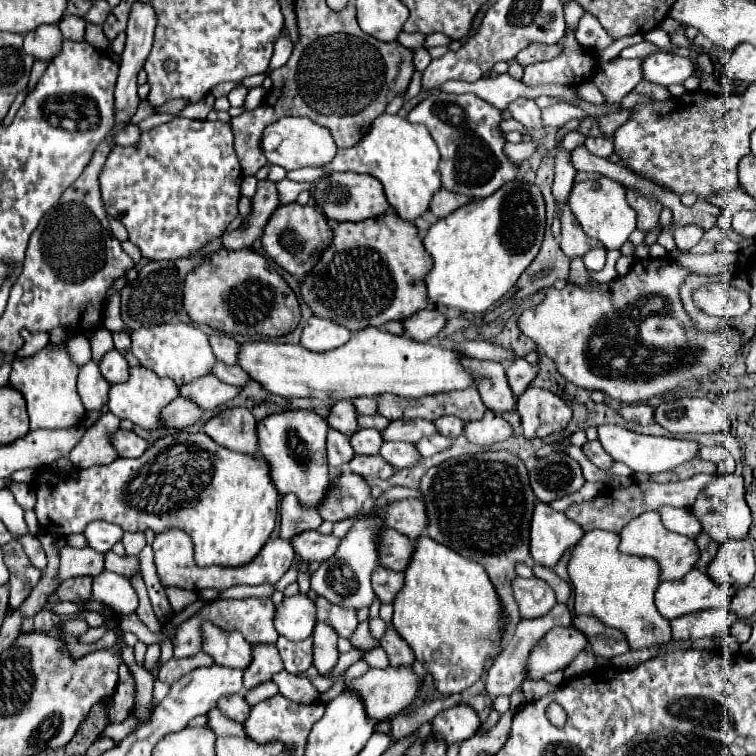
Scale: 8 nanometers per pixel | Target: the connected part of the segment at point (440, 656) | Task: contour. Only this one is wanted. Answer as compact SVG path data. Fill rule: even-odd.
M420 536L414 544L414 552L410 564L404 570L404 586L394 598L394 616L392 628L408 642L414 650L416 660L422 662L424 670L432 674L436 690L440 694L456 694L470 688L482 674L488 656L500 652L498 642L502 638L502 612L500 600L496 598L494 586L486 574L486 570L448 546L440 542L432 542L428 536Z

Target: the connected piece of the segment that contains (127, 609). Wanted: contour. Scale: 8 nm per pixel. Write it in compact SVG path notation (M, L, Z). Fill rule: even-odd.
M104 570L100 576L94 578L92 598L104 604L110 604L116 616L134 614L138 608L138 596L130 580L108 570Z

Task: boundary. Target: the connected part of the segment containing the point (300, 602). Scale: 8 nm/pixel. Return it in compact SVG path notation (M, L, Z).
M304 594L284 598L282 604L276 606L274 628L280 636L292 642L306 640L312 634L314 624L316 624L316 606Z

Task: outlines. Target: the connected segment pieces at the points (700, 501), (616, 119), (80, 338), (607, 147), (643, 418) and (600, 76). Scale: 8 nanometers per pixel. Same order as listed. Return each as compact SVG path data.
M718 474L716 480L712 480L704 492L696 498L696 504L692 506L694 516L700 520L702 530L716 540L720 546L728 540L746 540L748 528L752 524L752 514L744 498L744 482L742 476L736 474Z
M622 108L620 112L616 114L606 114L606 116L600 116L598 118L598 128L604 136L612 136L616 132L618 126L622 126L622 122L626 122L626 118L630 116L630 110Z
M77 335L66 342L67 351L71 360L79 367L91 360L91 346L84 335Z
M588 136L584 146L588 152L592 152L594 156L600 156L600 158L610 158L614 154L612 140L604 138L604 136Z
M622 404L618 408L618 414L624 416L626 420L634 420L638 424L650 424L652 422L652 414L654 414L654 408L648 406L648 404Z
M644 58L622 60L622 64L600 62L592 82L600 88L606 102L620 102L642 80L642 62Z

